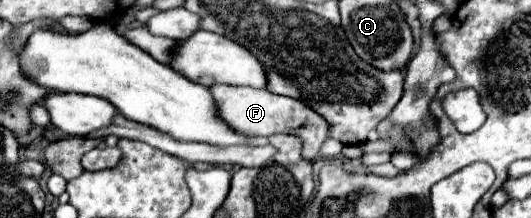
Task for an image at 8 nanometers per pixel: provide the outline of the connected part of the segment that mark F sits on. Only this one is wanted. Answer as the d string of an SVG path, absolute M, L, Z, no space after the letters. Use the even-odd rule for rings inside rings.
M214 85L210 87L210 93L218 103L218 115L222 115L222 121L228 127L234 127L234 131L242 135L256 135L256 137L258 135L270 137L278 133L298 135L302 139L302 157L306 161L314 161L318 157L318 149L328 135L328 123L298 99L274 95L266 89L230 87L230 85Z

